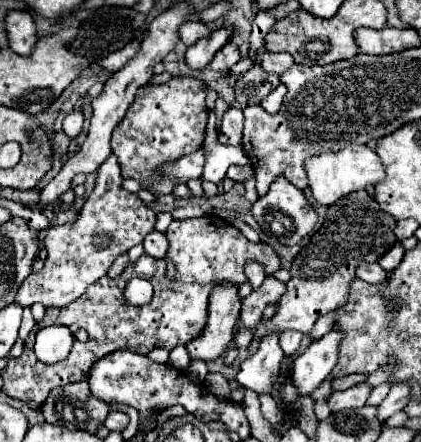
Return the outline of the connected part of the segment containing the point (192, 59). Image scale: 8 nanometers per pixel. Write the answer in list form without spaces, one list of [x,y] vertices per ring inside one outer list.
[[[229,29],[213,31],[211,37],[201,39],[199,43],[195,43],[195,45],[191,45],[191,47],[187,49],[187,53],[185,53],[185,63],[187,63],[193,71],[205,69],[205,67],[211,63],[213,55],[227,43],[229,35],[231,35]]]

